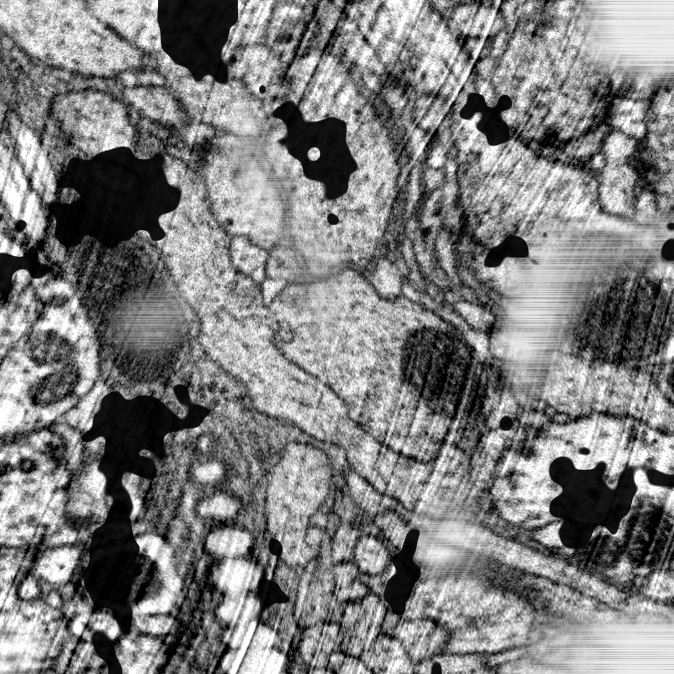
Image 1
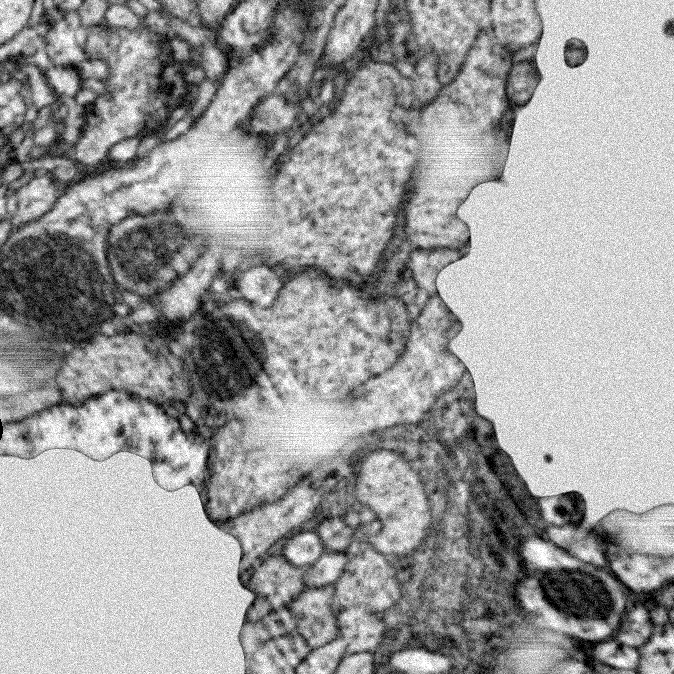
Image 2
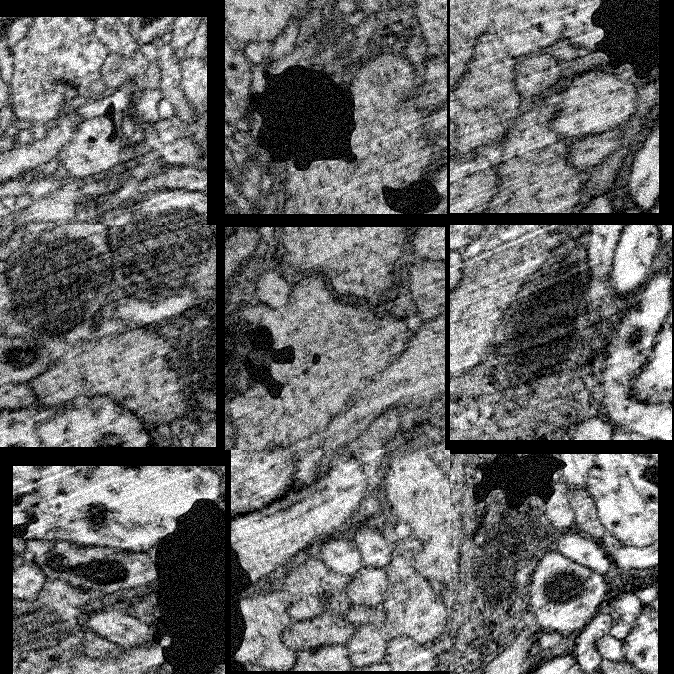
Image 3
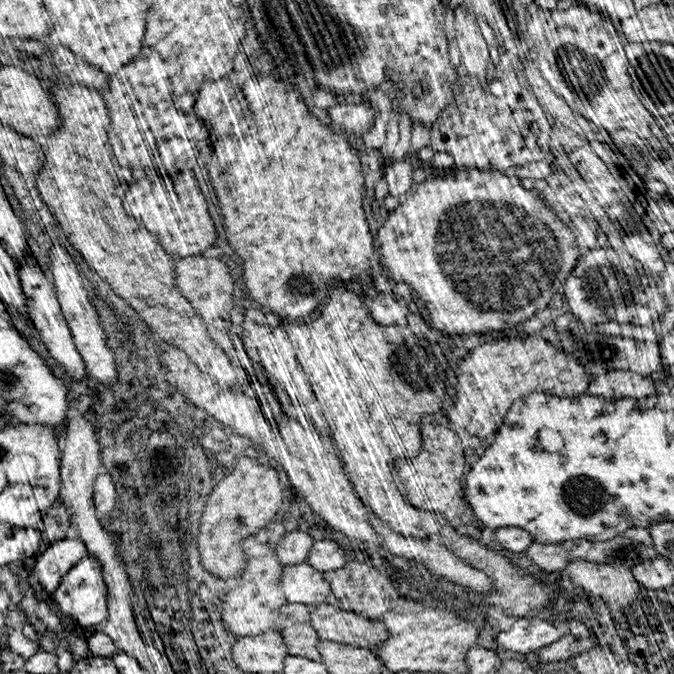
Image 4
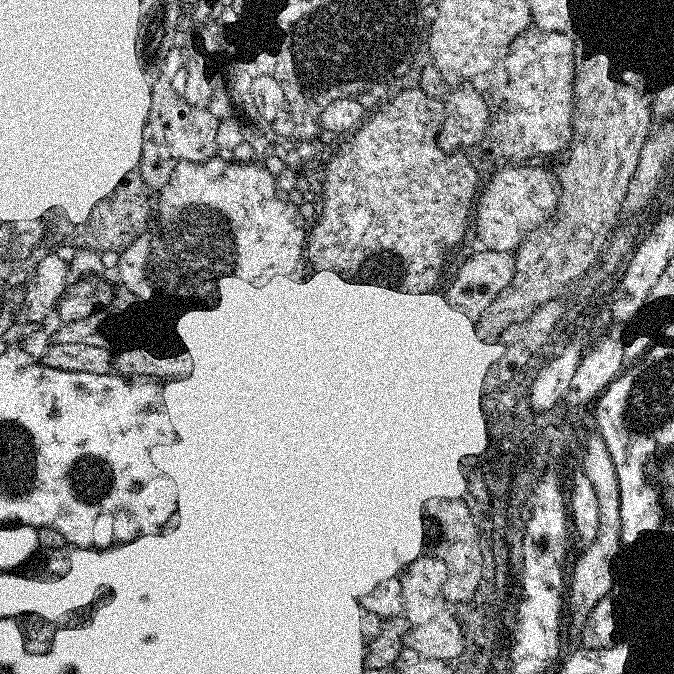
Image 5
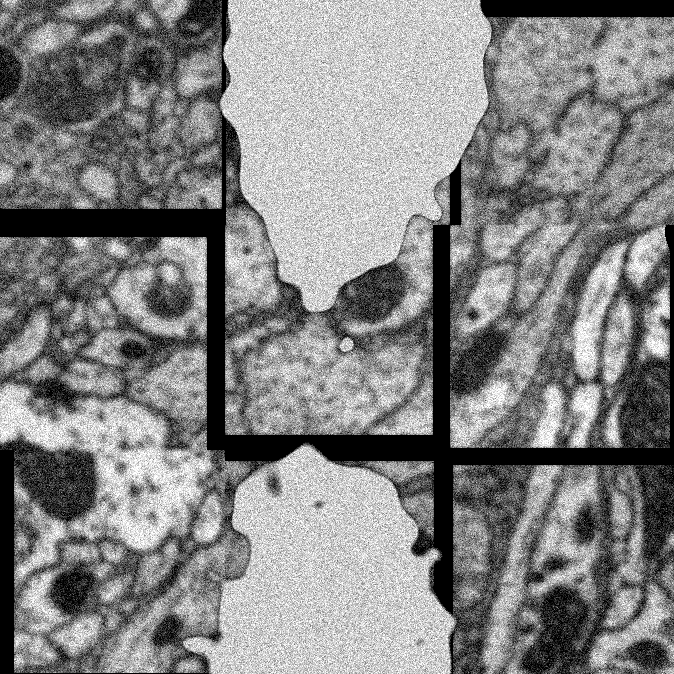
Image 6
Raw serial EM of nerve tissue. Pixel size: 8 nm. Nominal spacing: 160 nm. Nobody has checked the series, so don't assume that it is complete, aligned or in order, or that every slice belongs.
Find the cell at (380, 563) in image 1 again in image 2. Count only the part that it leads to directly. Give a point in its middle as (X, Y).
(303, 549)

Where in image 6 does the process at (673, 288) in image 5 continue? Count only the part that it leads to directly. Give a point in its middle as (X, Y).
(620, 339)

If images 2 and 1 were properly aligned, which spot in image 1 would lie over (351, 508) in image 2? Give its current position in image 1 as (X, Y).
(319, 516)

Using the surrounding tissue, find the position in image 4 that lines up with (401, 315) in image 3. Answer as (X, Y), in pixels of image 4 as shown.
(253, 313)

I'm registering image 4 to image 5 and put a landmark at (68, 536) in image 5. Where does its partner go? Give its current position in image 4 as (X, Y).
(606, 537)

